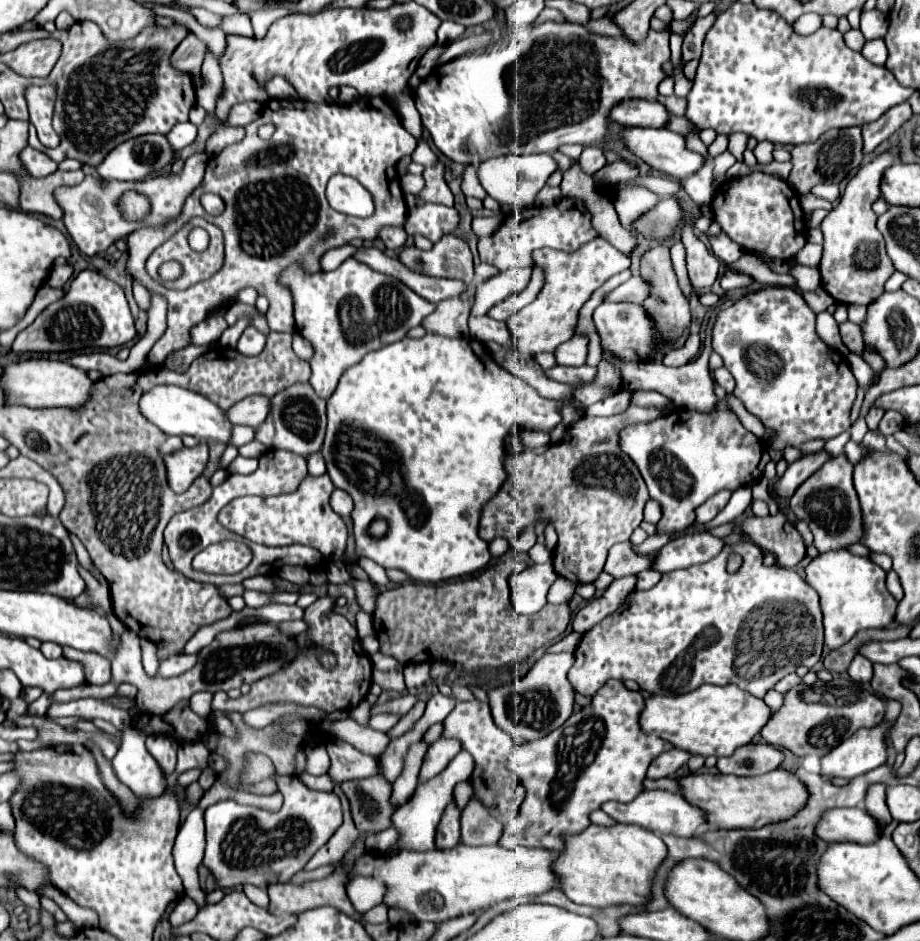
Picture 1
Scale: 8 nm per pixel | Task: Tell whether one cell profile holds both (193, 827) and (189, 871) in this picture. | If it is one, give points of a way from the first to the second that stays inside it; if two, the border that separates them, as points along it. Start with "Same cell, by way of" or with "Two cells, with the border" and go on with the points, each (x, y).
Same cell, by way of (193, 849)

